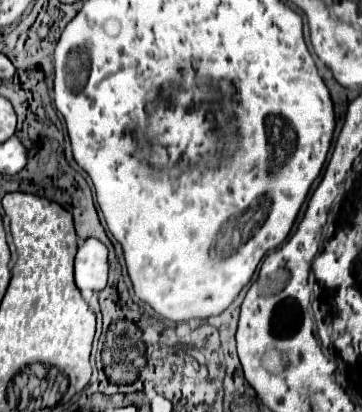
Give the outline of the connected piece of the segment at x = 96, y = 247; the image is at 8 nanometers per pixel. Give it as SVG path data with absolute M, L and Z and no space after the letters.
M86 239L78 247L74 267L76 287L84 291L102 291L108 281L108 249L98 239Z

